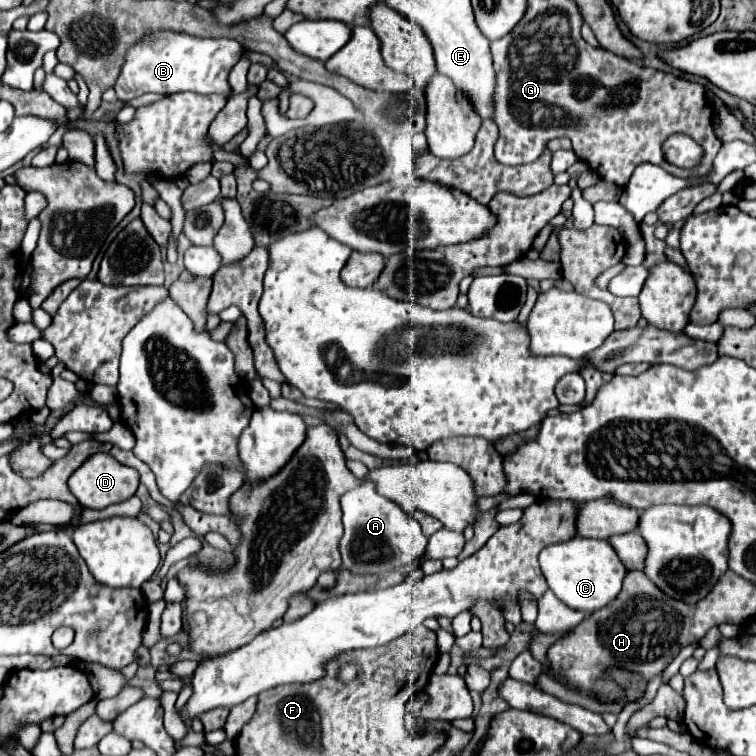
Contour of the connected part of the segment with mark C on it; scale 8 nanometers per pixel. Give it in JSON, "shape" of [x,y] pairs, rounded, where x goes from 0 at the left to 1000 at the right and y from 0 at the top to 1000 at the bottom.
{"shape":[[[758,710],[750,718],[734,718],[721,724],[713,731],[713,745],[724,774],[737,787],[737,792],[755,806],[776,811],[784,811],[811,795],[821,782],[821,771],[829,758],[827,747],[821,747],[813,726],[808,726],[803,716],[771,710]]]}

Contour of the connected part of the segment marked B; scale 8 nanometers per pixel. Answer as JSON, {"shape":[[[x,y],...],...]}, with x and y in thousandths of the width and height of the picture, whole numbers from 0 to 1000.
{"shape":[[[202,44],[192,49],[181,62],[171,65],[168,81],[152,110],[155,128],[168,136],[189,123],[239,123],[255,120],[263,126],[306,126],[300,99],[316,81],[321,62],[311,52],[263,52],[242,44]]]}

